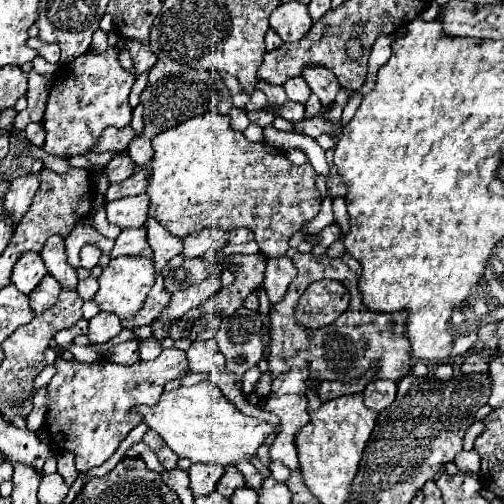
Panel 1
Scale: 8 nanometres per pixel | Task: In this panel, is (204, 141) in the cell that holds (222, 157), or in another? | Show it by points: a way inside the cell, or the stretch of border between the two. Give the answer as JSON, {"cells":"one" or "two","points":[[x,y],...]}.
{"cells":"one","points":[[216,145]]}

